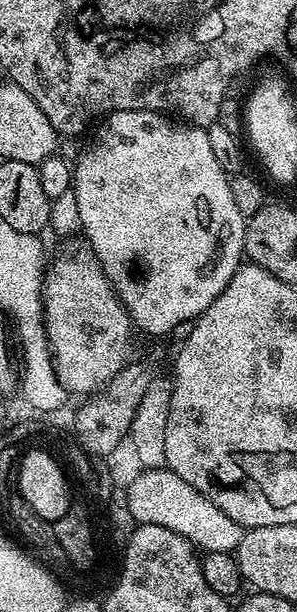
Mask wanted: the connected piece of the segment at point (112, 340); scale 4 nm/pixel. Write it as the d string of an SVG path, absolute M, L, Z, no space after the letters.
M81 247L49 261L42 295L46 340L50 343L56 378L67 393L93 394L109 384L127 363L126 347L130 344L132 321L93 252L89 247Z

